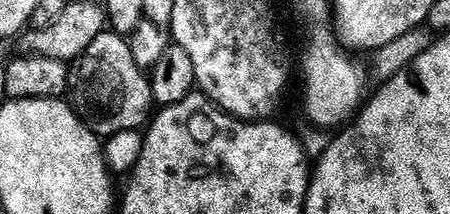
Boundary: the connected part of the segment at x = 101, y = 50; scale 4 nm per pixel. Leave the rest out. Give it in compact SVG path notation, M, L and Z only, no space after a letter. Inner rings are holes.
M112 29L95 37L76 60L69 73L69 91L73 95L71 106L81 122L92 124L105 137L144 128L155 107L150 76L135 63L130 40Z

